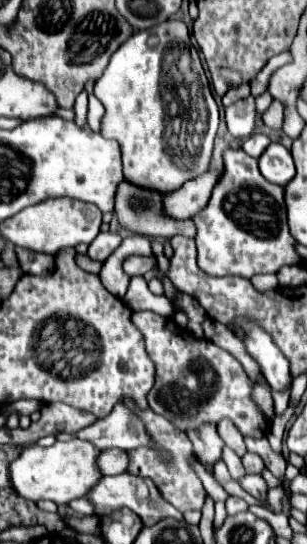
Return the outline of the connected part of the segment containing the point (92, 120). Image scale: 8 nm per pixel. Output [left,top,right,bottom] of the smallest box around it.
[87,95,105,133]

